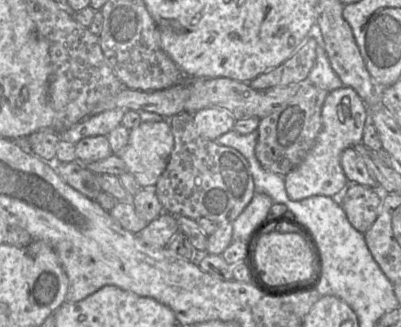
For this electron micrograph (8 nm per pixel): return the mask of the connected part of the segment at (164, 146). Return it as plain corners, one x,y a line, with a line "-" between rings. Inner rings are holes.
169,119
141,122
130,130
127,145
118,155
141,188
154,190
174,146

